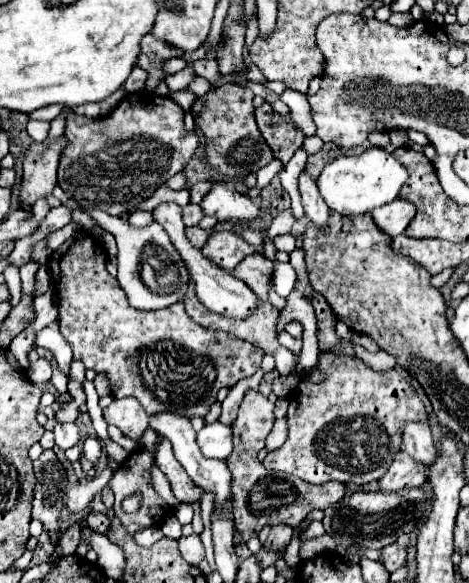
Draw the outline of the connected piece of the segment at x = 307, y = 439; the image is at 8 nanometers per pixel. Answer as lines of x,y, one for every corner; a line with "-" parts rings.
329,352
319,356
319,364
325,372
325,382
311,384
309,380
301,380
297,388
289,396
289,438
279,448
265,456
263,464
271,471
293,474
311,484
323,484
329,480
337,480
343,484
369,484
379,480
389,462
393,462
395,454
401,448
403,426
411,420
425,420
427,412
421,404
415,388
397,372
375,372
367,364
357,358
333,358

